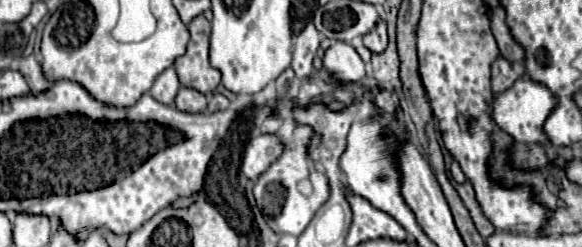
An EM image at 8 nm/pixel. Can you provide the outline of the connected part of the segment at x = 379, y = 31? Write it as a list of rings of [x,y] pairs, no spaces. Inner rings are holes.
[[[379,20],[377,26],[375,26],[369,34],[365,34],[363,44],[365,44],[373,54],[385,52],[385,48],[387,48],[387,28],[385,28],[385,22],[383,22],[383,20]]]

